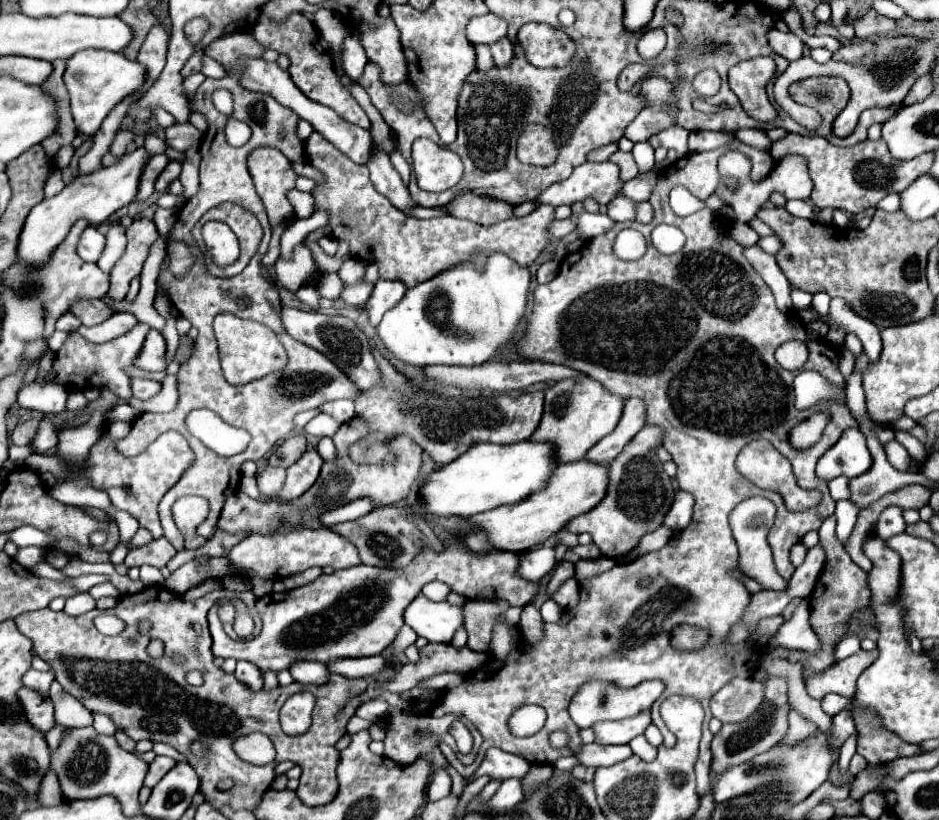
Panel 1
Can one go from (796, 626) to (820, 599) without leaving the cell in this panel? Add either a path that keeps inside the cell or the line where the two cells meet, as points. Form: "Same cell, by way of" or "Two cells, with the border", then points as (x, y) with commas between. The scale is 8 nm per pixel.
Two cells, with the border (806, 654), (817, 654), (822, 651), (821, 640), (817, 637), (815, 630), (810, 624), (811, 606), (809, 605), (809, 597)

